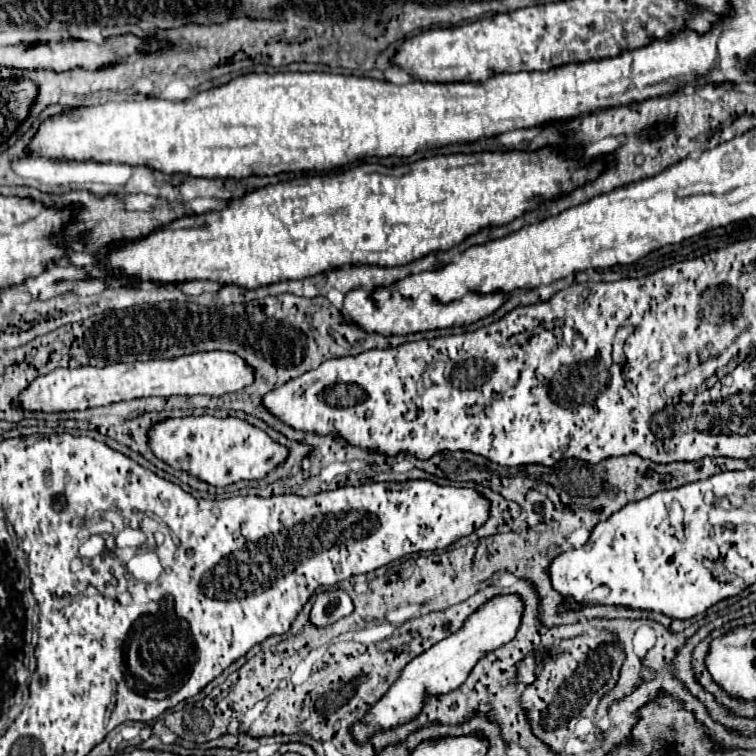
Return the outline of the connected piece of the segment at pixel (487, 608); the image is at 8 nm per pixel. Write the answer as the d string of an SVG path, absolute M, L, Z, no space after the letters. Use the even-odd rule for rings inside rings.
M510 593L508 595L494 595L484 605L480 605L464 621L462 629L458 629L450 637L438 641L436 645L432 645L430 649L426 649L424 653L414 657L402 669L400 677L392 683L392 687L384 693L384 697L378 699L366 711L366 715L350 727L350 735L354 737L354 741L364 745L376 733L390 731L390 729L396 729L408 721L414 721L420 715L428 695L442 695L442 693L450 693L450 691L458 689L458 685L462 685L466 681L466 677L470 675L470 669L484 655L496 651L498 647L502 647L514 639L514 635L520 627L520 621L522 621L522 613L524 613L524 601L520 599L520 595L510 595Z

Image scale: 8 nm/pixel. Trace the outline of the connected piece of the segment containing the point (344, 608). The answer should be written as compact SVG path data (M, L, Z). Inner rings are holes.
M328 589L318 593L312 611L310 611L310 623L314 627L328 627L336 623L342 617L348 617L354 611L352 599L342 589Z

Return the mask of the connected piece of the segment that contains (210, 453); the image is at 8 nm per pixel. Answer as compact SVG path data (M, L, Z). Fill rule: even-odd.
M170 417L148 429L148 449L172 469L186 471L214 487L226 487L242 479L264 479L288 459L288 449L270 435L238 417Z

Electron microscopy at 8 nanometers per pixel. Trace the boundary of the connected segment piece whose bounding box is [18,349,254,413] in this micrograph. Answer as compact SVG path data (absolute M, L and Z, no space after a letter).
M202 351L182 355L174 359L154 359L136 363L116 363L102 369L54 369L48 375L38 377L28 389L18 395L18 403L30 411L74 411L110 405L116 401L130 401L138 397L170 397L170 395L212 395L222 397L226 393L242 391L254 383L254 369L230 351Z

